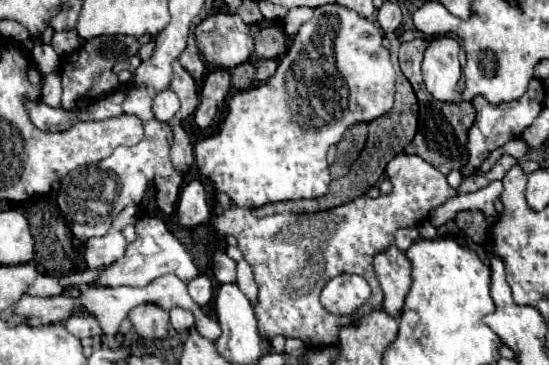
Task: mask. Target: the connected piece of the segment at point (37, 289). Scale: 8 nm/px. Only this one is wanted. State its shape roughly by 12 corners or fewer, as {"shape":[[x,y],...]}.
{"shape":[[38,276],[28,296],[54,296],[64,288],[52,276]]}

